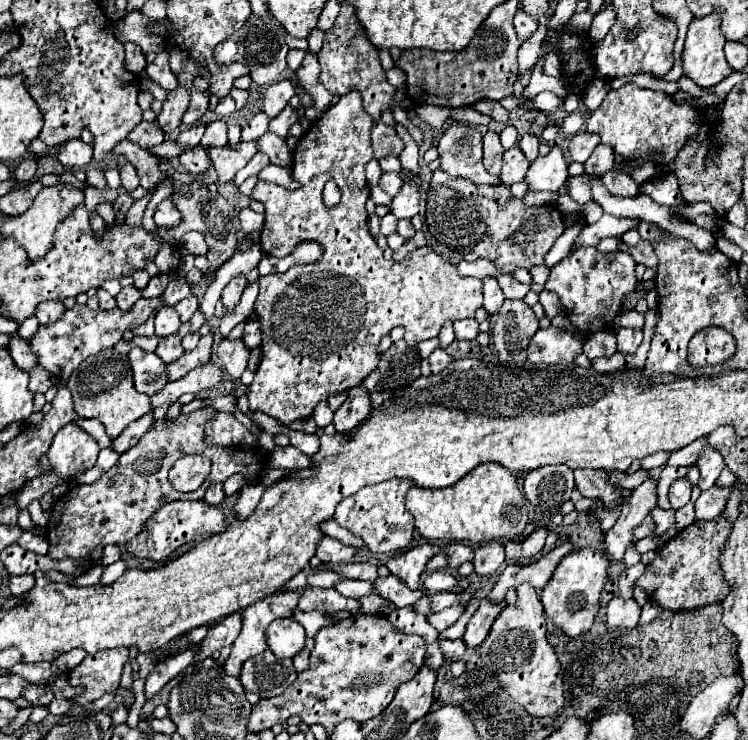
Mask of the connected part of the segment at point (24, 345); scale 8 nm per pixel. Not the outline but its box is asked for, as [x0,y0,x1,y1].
[8,333,38,371]

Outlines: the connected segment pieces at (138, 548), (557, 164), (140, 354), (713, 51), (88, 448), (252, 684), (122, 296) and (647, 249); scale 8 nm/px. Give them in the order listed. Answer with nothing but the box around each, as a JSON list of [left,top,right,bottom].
[[126,501,226,561],[526,145,568,191],[128,347,170,397],[684,15,732,87],[48,423,100,475],[240,649,296,697],[116,287,142,311],[642,241,658,267]]

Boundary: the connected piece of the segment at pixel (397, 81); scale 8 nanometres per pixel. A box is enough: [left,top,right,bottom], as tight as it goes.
[386,67,406,89]

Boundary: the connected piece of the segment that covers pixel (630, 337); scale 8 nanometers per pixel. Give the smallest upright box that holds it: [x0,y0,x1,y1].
[616,327,642,353]

